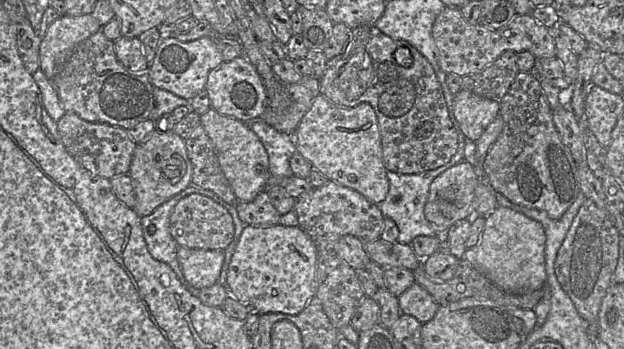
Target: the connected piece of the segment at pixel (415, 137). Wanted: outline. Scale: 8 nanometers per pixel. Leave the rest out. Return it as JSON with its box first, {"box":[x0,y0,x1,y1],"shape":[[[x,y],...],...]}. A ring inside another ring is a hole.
{"box":[320,25,457,174],"shape":[[[361,25],[352,29],[340,54],[327,61],[320,78],[320,93],[341,107],[355,107],[363,102],[373,107],[381,134],[383,161],[388,171],[419,174],[434,170],[448,163],[457,151],[457,133],[450,121],[442,88],[432,65],[410,43],[389,37],[375,25]],[[359,46],[364,46],[372,58],[372,80],[359,98],[349,100],[339,88],[338,70],[346,65]],[[399,47],[409,49],[413,58],[411,66],[397,64],[394,52]]]}

